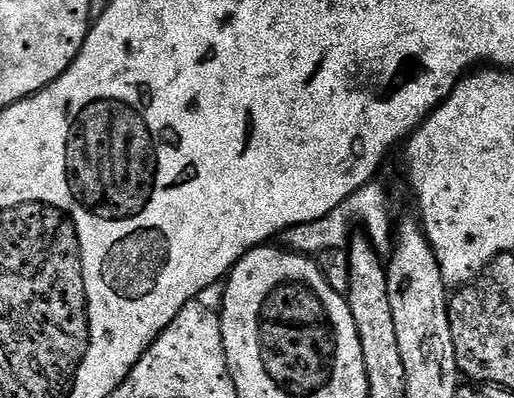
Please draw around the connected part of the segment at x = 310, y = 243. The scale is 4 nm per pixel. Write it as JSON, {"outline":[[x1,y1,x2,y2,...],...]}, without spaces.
{"outline":[[379,183,367,184,360,188,342,206,330,210,326,218,318,218,314,222,302,222,298,226,286,229,282,234,282,244,289,252,296,252,300,256,319,257,320,253,335,248,344,248,353,235,355,224,364,224,363,231,377,250,391,249,394,244,394,224,388,213,388,196,379,188]]}

